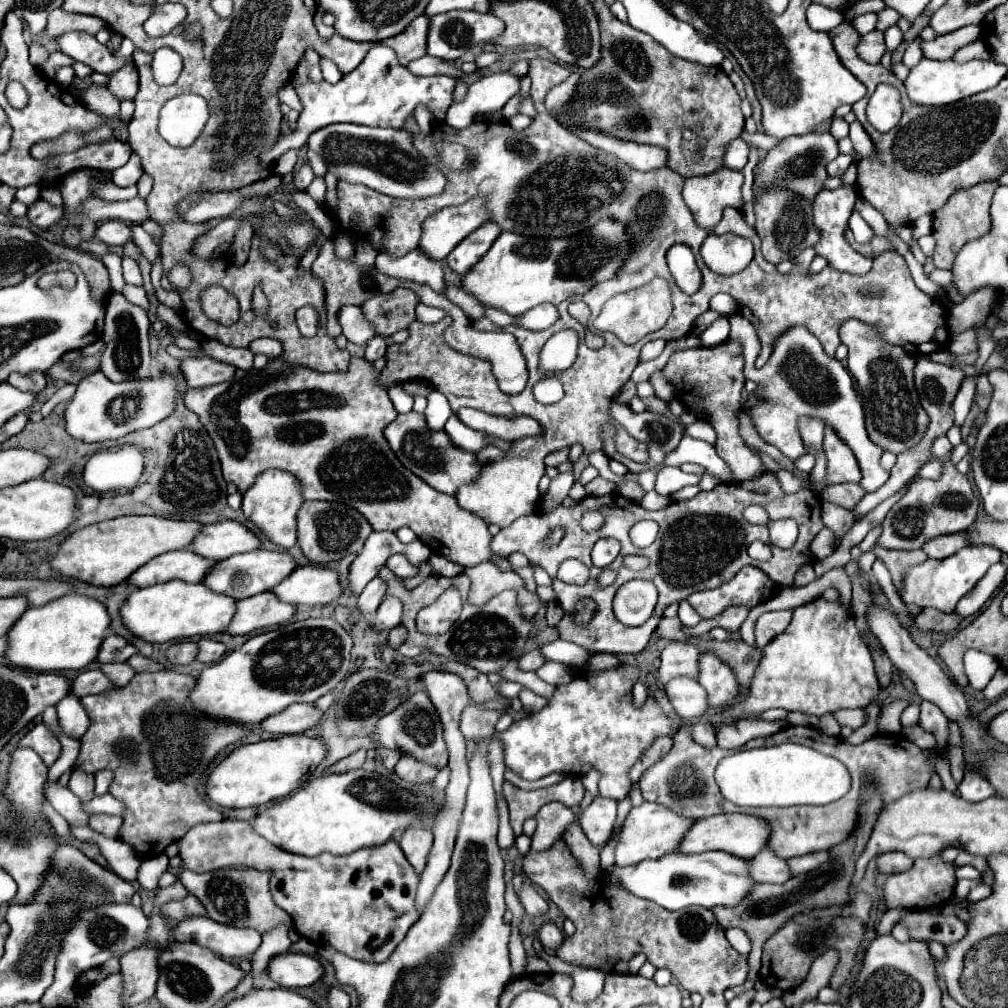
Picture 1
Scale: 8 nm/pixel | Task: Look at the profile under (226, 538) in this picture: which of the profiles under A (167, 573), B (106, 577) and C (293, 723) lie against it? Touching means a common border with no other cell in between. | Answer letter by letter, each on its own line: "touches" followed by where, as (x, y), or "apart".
A: touches (203, 555)
B: touches (196, 534)
C: apart

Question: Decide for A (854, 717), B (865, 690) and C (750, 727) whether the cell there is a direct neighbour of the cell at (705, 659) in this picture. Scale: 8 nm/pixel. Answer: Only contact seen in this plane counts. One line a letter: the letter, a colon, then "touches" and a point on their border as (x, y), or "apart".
A: apart
B: touches (731, 703)
C: apart

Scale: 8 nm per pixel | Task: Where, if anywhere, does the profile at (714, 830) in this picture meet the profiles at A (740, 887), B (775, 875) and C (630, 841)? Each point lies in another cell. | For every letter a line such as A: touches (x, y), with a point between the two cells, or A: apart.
A: touches (716, 850)
B: touches (758, 852)
C: touches (684, 835)

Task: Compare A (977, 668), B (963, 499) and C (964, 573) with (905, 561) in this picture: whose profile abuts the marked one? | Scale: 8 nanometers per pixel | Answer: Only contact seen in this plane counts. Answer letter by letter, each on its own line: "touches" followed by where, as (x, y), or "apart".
A: apart
B: touches (897, 550)
C: touches (907, 571)

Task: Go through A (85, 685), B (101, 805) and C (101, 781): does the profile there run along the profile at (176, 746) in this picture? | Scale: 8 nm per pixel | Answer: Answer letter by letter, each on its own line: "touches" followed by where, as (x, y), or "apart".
A: touches (98, 693)
B: touches (120, 801)
C: touches (112, 773)

